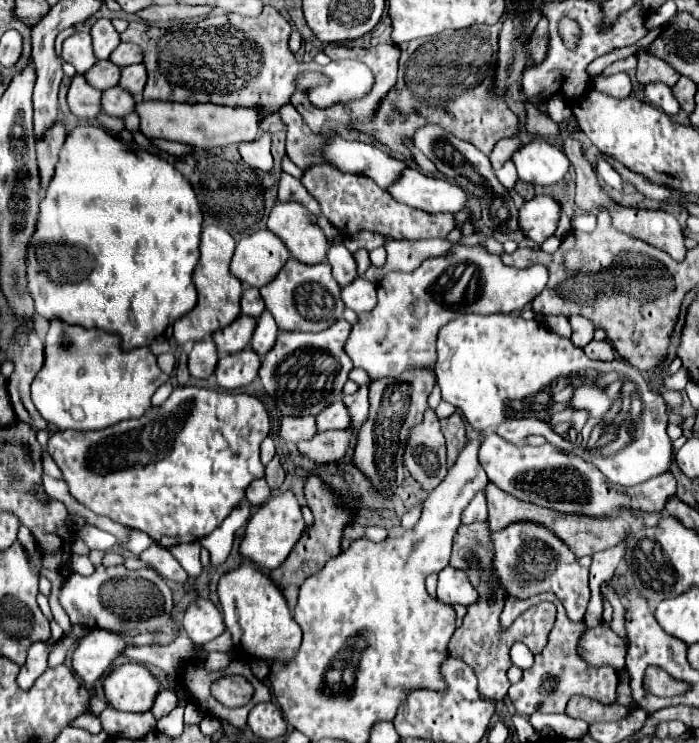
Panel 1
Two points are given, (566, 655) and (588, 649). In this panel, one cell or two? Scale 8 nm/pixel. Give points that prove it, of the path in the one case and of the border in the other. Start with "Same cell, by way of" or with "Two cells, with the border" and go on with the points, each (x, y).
Two cells, with the border (586, 628), (585, 632), (580, 636), (576, 648), (578, 656), (585, 663), (588, 663), (591, 667), (612, 667), (619, 675)

